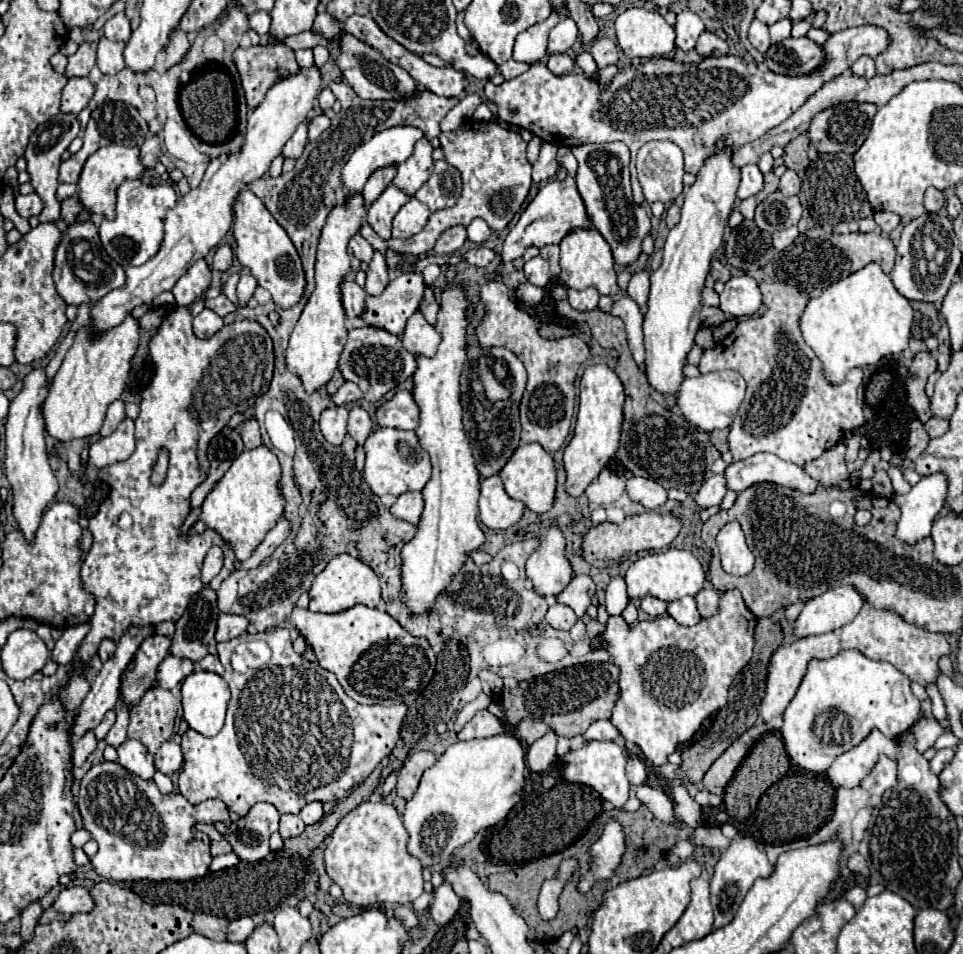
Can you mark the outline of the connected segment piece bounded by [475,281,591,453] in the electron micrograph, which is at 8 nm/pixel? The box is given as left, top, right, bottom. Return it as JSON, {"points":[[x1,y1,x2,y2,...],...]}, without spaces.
{"points":[[491,281,481,289,481,301,485,303,485,317,481,319,475,335,481,347,507,347,525,365,529,381,519,405,521,421,521,443,539,443,547,453,555,453,567,439,573,405,575,405,575,377,581,367,591,357,589,347,579,337,543,339,537,333,537,321,519,309,515,297,501,281]]}

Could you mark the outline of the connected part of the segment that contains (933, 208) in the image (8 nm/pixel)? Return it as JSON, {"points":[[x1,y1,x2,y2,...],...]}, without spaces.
{"points":[[929,187,925,191,925,209,929,213,937,213,943,205,945,205,945,193,939,191,939,189,935,189,935,187]]}

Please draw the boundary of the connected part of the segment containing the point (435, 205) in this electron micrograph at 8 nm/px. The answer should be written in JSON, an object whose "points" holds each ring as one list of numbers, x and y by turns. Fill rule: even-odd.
{"points":[[445,159,435,161,435,171,429,181,415,193,421,203,427,203,431,211,453,207,461,195,461,173]]}

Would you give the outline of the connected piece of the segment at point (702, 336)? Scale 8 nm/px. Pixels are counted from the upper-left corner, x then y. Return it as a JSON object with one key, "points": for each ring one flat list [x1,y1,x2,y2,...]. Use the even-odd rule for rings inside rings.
{"points":[[701,327,701,329,697,331,695,343,697,343,703,351,715,347,715,343,713,343,713,331,715,331,715,327]]}

